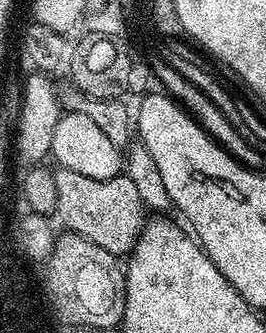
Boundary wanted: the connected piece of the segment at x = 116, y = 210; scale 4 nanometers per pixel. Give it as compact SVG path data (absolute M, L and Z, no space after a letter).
M59 167L54 170L53 178L58 192L55 215L68 232L79 234L116 257L132 252L147 219L147 211L129 177L120 173L109 180L95 180L70 168Z

